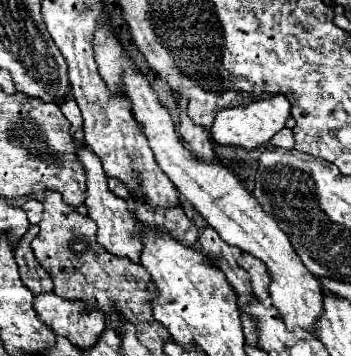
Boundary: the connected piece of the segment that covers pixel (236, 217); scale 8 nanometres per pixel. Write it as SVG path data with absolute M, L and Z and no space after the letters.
M103 19L101 29L95 33L95 47L97 47L97 65L103 81L109 85L111 91L125 91L125 95L131 99L133 115L137 117L137 121L141 121L157 163L161 165L165 175L173 181L181 197L185 197L205 217L205 221L221 235L225 243L255 255L267 265L271 273L269 297L273 307L279 311L283 323L291 331L295 327L301 327L303 331L317 335L315 325L317 319L321 319L321 311L323 311L323 289L317 277L313 277L307 271L307 267L301 263L301 259L295 255L289 237L277 227L277 223L261 209L253 193L249 193L245 185L225 165L197 161L197 157L183 147L171 115L159 103L157 95L151 89L151 83L137 71L137 67L125 55L107 19Z

